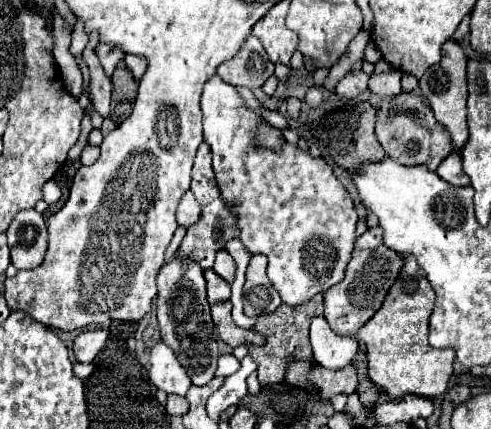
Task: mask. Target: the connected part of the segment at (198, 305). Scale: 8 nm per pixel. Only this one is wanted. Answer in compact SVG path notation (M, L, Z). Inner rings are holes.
M174 254L170 262L164 262L156 276L158 282L158 324L162 340L174 350L178 362L186 368L192 382L208 382L216 374L218 342L214 338L214 322L210 318L210 304L206 298L204 274L194 260Z

